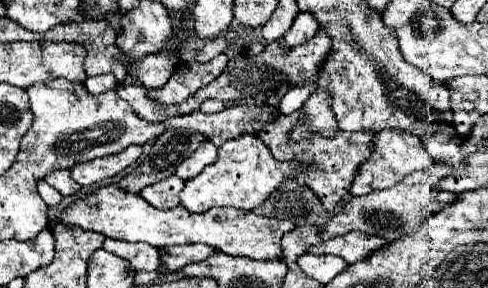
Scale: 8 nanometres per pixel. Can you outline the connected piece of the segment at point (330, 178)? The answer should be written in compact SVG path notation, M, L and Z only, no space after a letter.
M298 109L292 115L282 115L280 119L266 125L258 133L258 137L272 151L274 159L278 159L278 161L300 161L300 163L312 165L312 171L296 175L294 181L308 185L320 197L320 201L326 209L334 209L336 203L348 193L348 187L352 185L352 179L356 177L360 163L364 163L364 159L368 159L368 155L372 153L376 133L372 133L372 131L354 131L354 133L340 131L340 135L334 135L332 139L324 139L324 135L322 137L310 135L308 139L302 139L300 143L292 143L292 139L288 139L288 135L292 133L292 127L296 123L300 123L302 113L304 113L304 109Z

